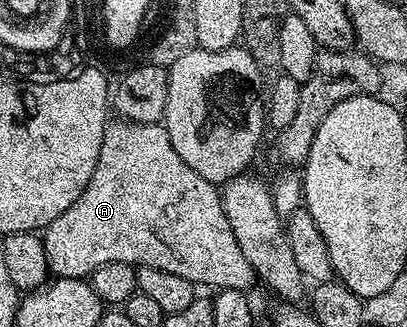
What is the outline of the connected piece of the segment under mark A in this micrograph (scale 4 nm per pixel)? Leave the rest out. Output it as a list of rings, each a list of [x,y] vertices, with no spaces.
[[[107,123],[100,158],[88,186],[84,186],[84,194],[41,233],[53,275],[64,280],[80,280],[88,278],[100,266],[108,266],[108,262],[124,262],[168,270],[168,274],[180,274],[180,278],[188,278],[195,286],[207,284],[213,290],[249,289],[256,277],[248,258],[244,258],[244,250],[240,250],[240,242],[236,242],[236,234],[232,234],[232,226],[228,226],[221,191],[208,182],[208,178],[200,178],[200,174],[176,154],[176,146],[172,146],[161,123],[117,123]]]

